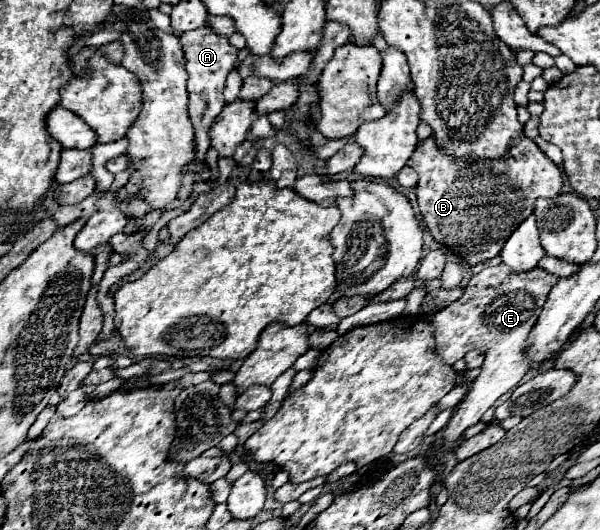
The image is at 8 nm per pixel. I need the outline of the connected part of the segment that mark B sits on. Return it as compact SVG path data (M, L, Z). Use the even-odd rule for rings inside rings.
M433 136L427 140L421 140L413 156L409 158L409 164L413 170L419 174L419 184L417 184L417 204L423 216L425 226L433 234L433 238L447 246L453 254L463 258L467 264L475 266L479 262L485 262L493 256L497 256L505 244L505 240L513 234L517 224L521 224L535 208L537 198L555 198L563 190L563 178L559 168L537 148L533 140L527 136L519 136L513 140L509 146L509 152L497 160L485 160L485 158L457 158L447 152L441 152L437 148L437 142ZM477 200L503 200L499 204L485 204L485 206L499 206L499 208L485 208L483 214L465 214L471 208L477 208Z

